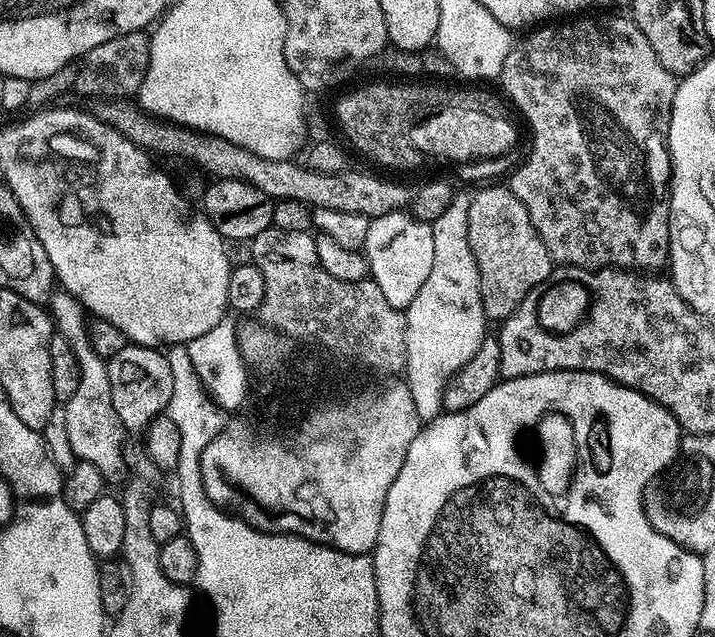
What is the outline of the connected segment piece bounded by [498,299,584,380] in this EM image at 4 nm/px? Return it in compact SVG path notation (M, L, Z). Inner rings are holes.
M527 299L499 325L498 339L502 358L500 359L500 375L505 380L513 380L519 376L533 376L543 372L580 372L580 364L584 364L584 336L582 331L576 336L568 336L568 340L552 340L537 330L532 320L532 300Z

